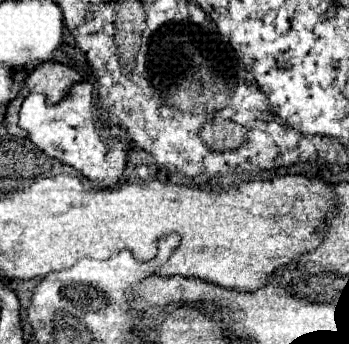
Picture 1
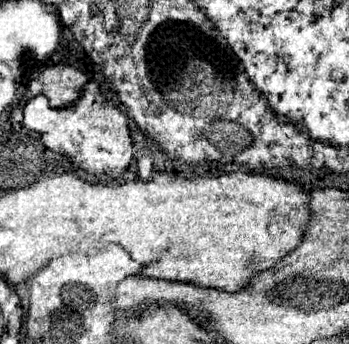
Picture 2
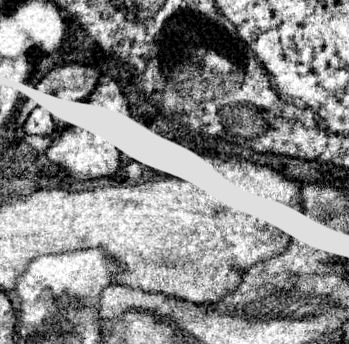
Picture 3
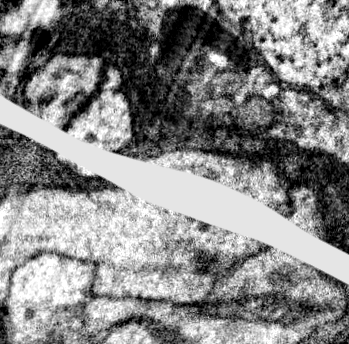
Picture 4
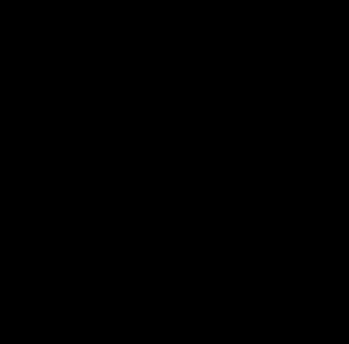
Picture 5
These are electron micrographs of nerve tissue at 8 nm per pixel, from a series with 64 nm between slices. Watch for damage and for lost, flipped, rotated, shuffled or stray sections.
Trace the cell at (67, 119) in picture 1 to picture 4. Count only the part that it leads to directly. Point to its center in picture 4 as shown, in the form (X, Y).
(104, 125)

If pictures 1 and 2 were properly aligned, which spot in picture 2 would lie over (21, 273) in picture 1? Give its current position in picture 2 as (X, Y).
(24, 273)

